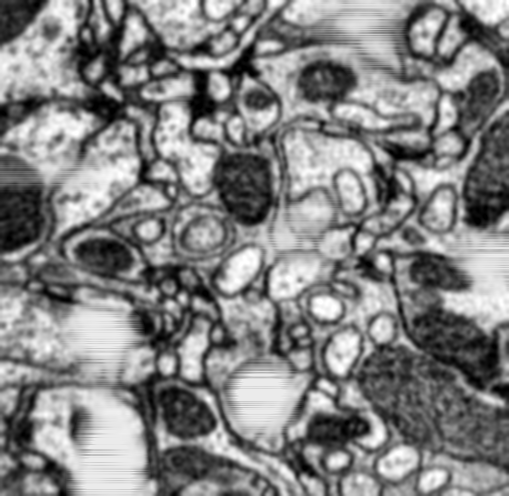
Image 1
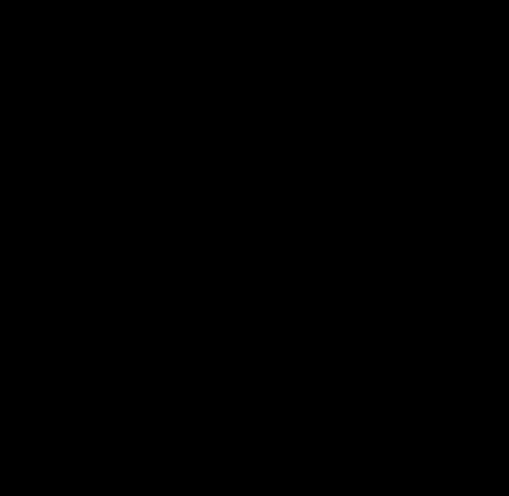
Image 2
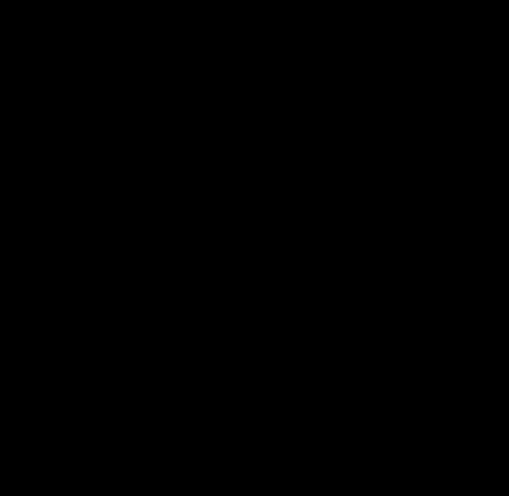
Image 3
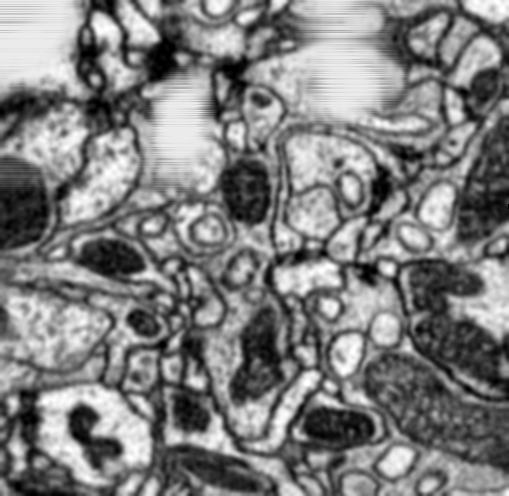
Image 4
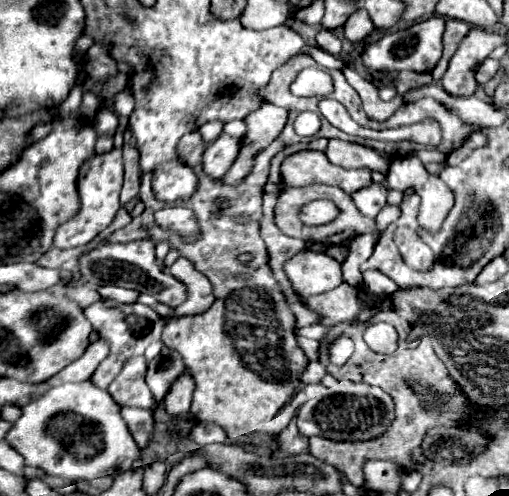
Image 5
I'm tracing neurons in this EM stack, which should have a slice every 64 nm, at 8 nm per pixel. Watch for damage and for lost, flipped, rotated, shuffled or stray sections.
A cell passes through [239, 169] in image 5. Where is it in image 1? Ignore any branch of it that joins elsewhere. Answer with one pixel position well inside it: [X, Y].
[257, 103]

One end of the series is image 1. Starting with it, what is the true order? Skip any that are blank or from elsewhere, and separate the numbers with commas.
1, 4, 5

